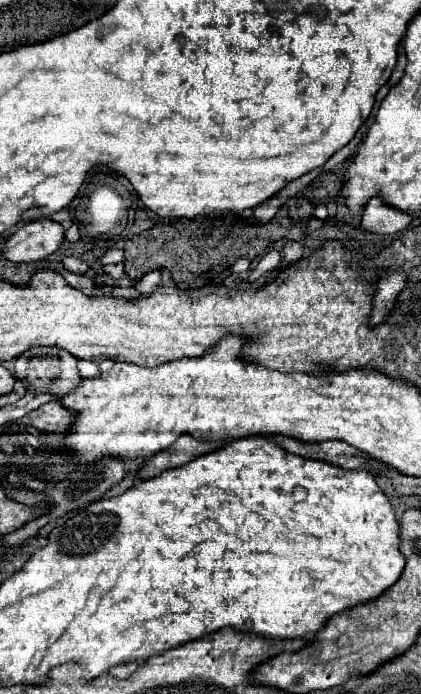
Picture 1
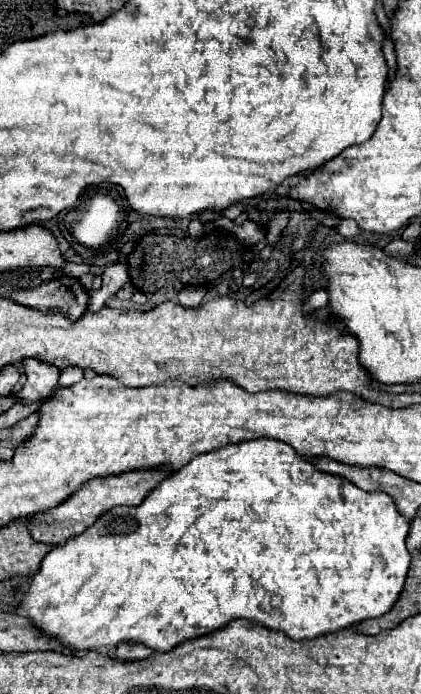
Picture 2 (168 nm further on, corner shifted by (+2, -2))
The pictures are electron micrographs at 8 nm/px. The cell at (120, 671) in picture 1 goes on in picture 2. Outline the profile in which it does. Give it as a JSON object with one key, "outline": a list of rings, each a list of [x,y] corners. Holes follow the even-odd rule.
{"outline":[[[124,642],[120,646],[116,646],[114,656],[118,660],[144,660],[152,654],[152,648],[148,646],[140,646],[138,642]]]}

